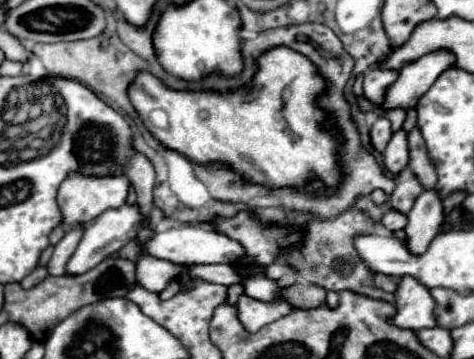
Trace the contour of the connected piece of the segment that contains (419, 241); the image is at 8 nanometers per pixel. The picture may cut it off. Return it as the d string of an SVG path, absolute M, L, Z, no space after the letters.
M422 191L406 217L406 245L408 251L418 257L428 249L430 241L438 235L438 229L446 217L442 211L442 201L436 195L436 191Z

